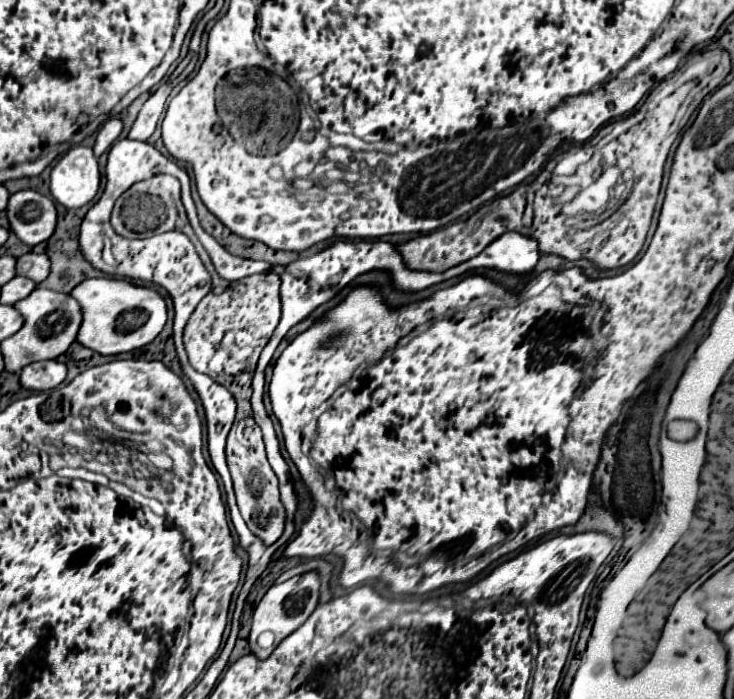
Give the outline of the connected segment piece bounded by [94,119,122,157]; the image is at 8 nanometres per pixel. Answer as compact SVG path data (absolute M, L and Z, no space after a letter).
M110 119L104 123L104 127L100 129L98 137L96 137L96 143L94 143L94 153L96 157L100 157L104 151L110 149L110 145L118 139L122 131L122 121L120 119Z

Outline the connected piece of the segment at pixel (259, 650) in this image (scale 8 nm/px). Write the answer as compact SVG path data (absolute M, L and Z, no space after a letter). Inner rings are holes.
M316 571L296 575L284 583L272 585L252 615L252 629L250 629L250 639L248 639L250 651L258 659L266 659L284 637L288 637L292 631L296 631L310 617L310 613L318 605L318 597L320 597L320 575ZM261 635L266 635L267 648L258 645L258 637Z

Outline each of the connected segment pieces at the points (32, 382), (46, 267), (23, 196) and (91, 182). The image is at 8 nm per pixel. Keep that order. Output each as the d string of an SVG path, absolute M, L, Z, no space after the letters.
M38 361L22 369L20 383L32 391L48 391L66 379L66 365L60 361Z
M26 253L16 263L16 273L30 277L36 283L42 283L50 273L50 259L46 253Z
M24 189L10 195L6 213L10 229L28 247L48 241L56 229L56 207L52 199L32 189Z
M72 147L56 163L50 175L52 197L68 209L76 209L90 203L98 187L100 171L90 147Z

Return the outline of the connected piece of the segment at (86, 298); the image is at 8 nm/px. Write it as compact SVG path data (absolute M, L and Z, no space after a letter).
M88 279L72 291L72 297L76 297L84 309L84 321L78 333L78 343L100 355L118 355L144 347L158 337L166 323L166 303L162 295L152 287L134 285L126 279Z

